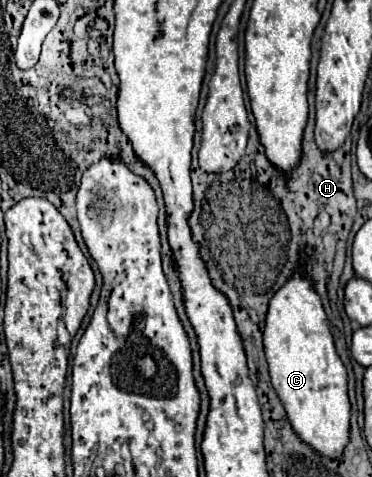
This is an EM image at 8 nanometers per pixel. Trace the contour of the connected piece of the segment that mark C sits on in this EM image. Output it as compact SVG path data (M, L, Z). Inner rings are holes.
M296 275L296 279L290 279L274 297L268 307L266 315L266 329L264 329L264 353L270 367L272 387L276 389L288 421L294 429L294 433L312 447L320 457L328 459L340 459L346 445L350 443L350 399L348 399L348 373L344 363L340 361L332 333L328 329L328 319L322 309L318 293L312 289L312 281L302 279Z

